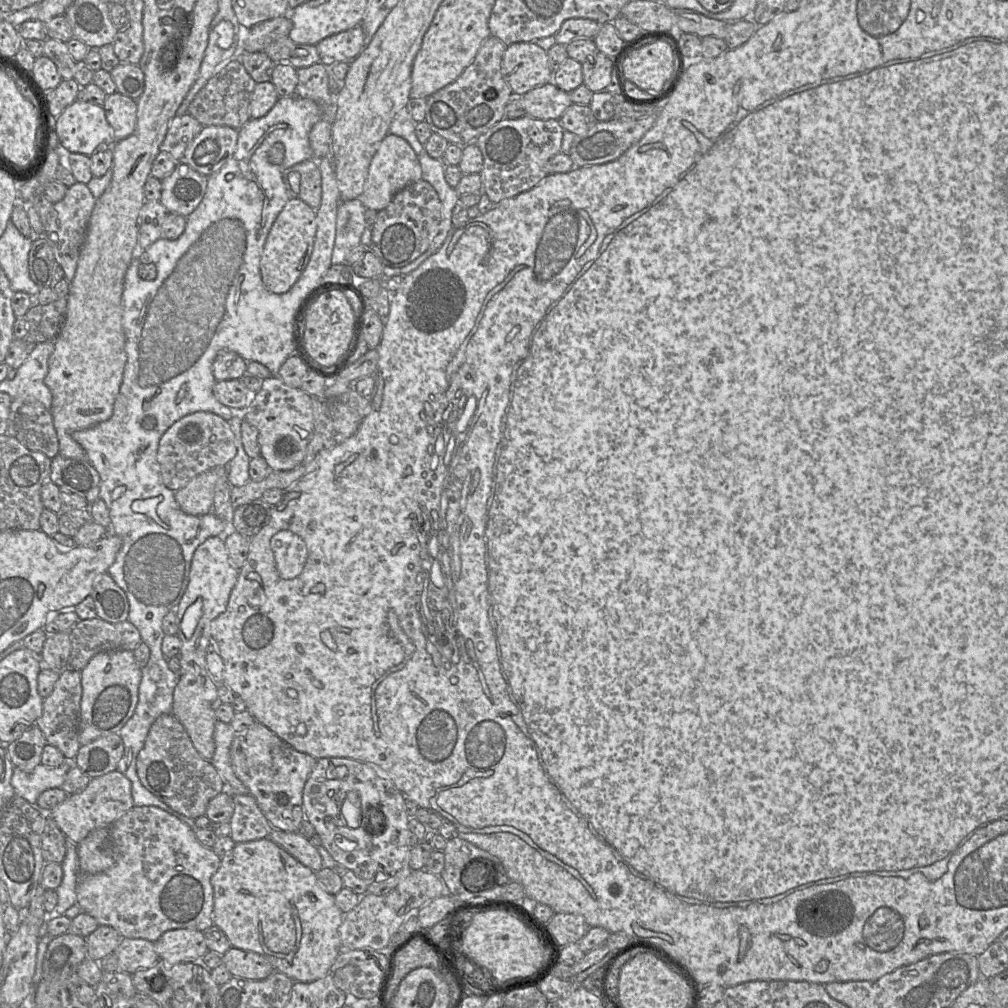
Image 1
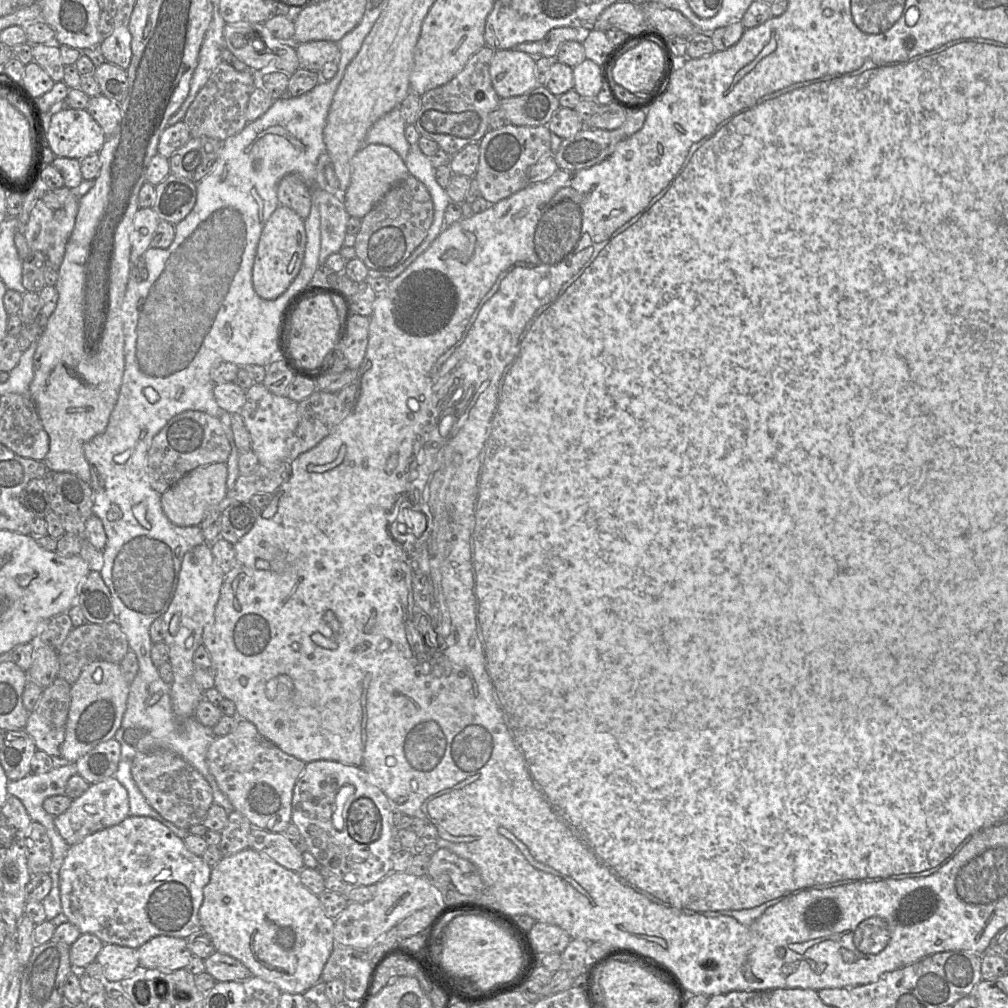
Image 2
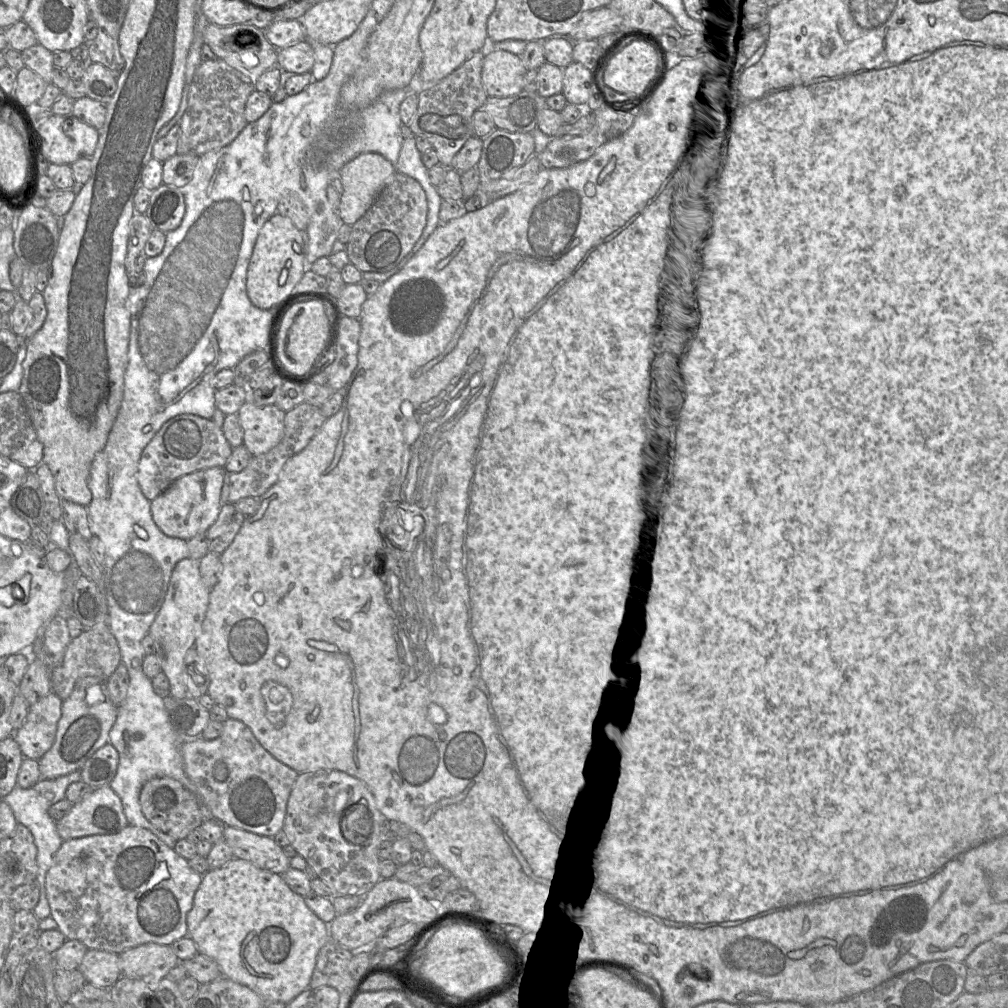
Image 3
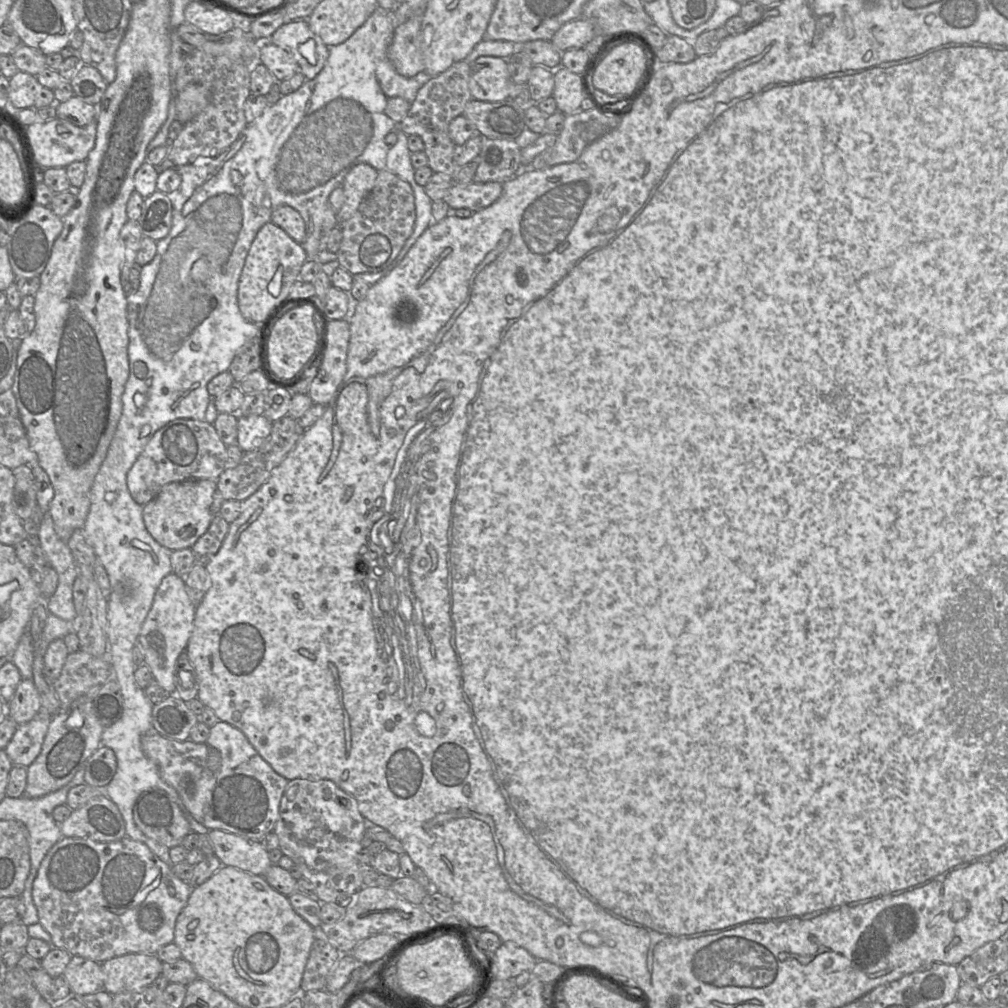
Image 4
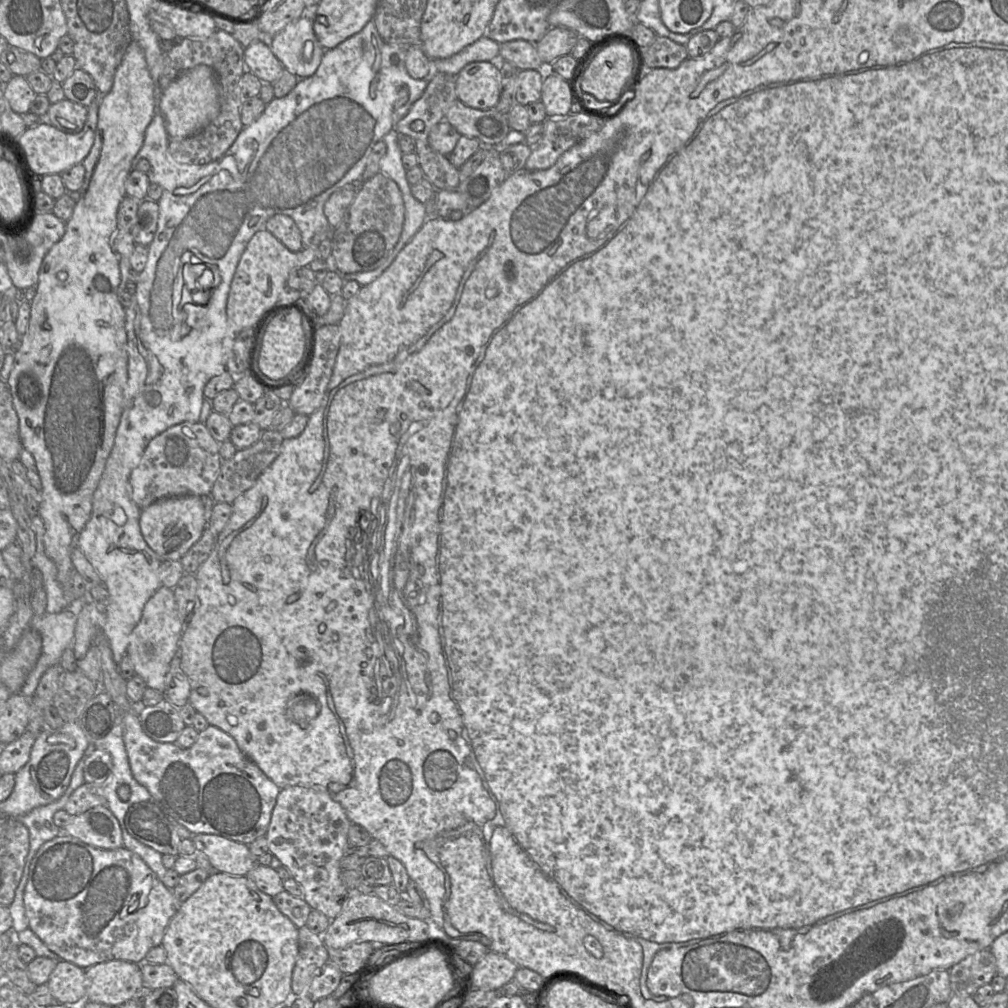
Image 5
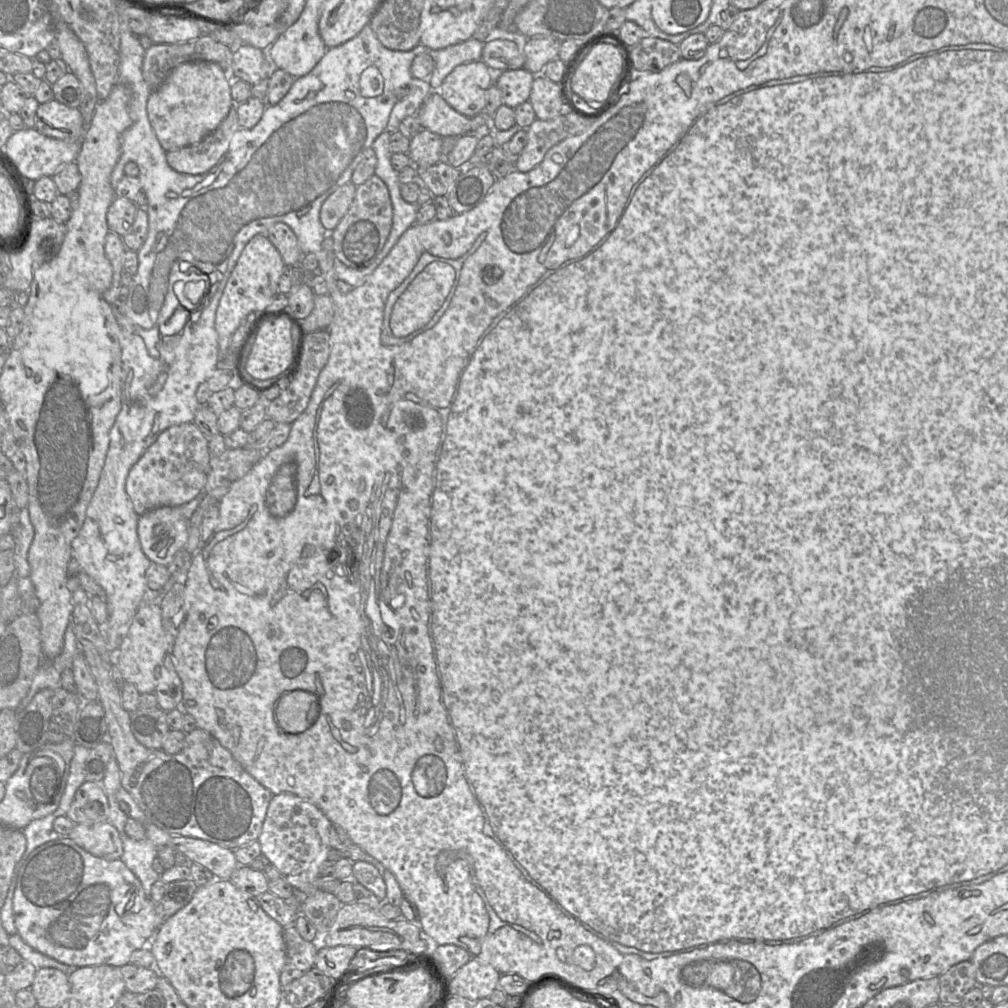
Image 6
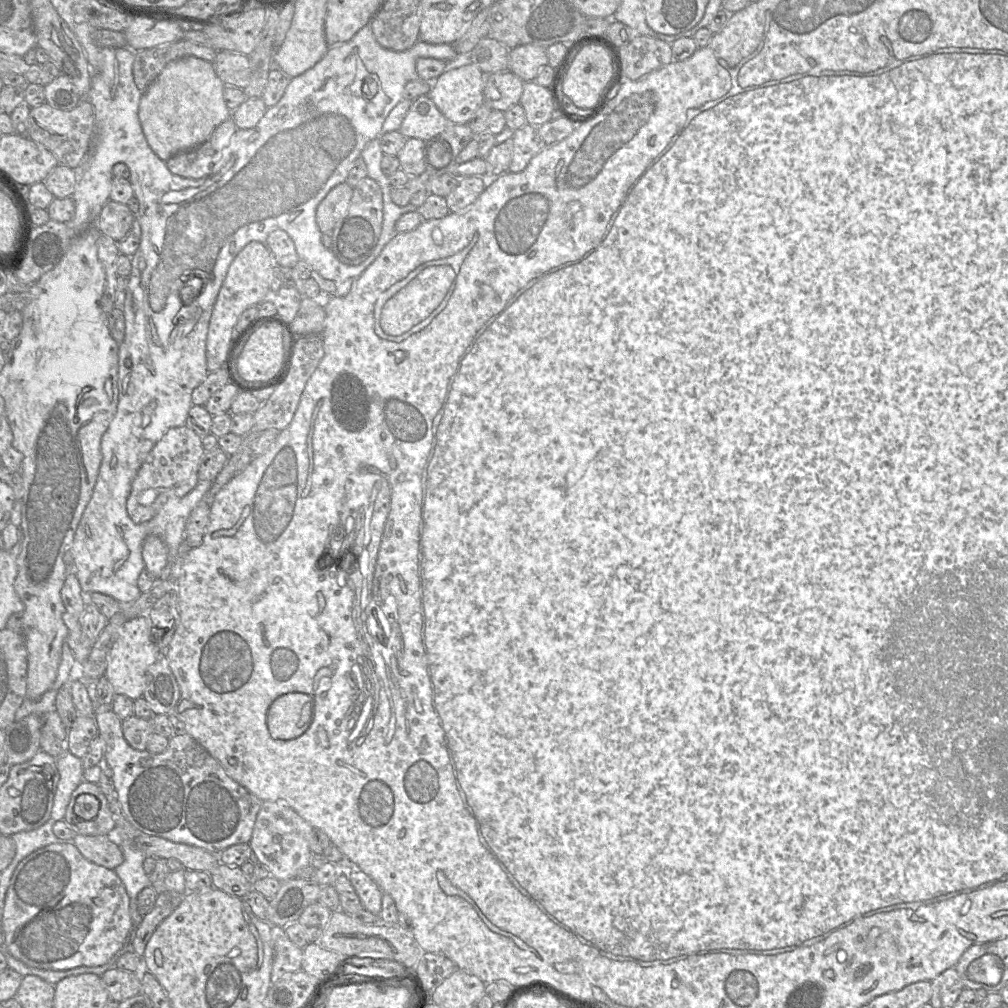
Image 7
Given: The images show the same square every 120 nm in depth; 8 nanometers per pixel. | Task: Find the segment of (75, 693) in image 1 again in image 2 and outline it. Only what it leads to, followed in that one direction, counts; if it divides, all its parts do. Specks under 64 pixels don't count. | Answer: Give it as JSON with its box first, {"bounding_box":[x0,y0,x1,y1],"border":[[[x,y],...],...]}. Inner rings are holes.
{"bounding_box":[24,677,71,758],"border":[[[57,677],[55,681],[43,690],[35,709],[28,715],[24,730],[33,739],[36,749],[53,758],[60,758],[60,746],[65,737],[66,723],[71,701],[71,685]]]}

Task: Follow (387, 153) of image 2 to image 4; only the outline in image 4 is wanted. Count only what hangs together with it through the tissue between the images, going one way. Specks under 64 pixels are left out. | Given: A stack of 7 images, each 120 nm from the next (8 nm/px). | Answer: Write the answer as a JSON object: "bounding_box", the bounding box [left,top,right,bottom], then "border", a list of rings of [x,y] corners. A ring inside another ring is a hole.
{"bounding_box":[337,163,379,225],"border":[[[362,163],[353,167],[345,176],[341,188],[344,191],[344,203],[337,213],[337,224],[342,225],[355,213],[360,203],[371,192],[379,171]]]}

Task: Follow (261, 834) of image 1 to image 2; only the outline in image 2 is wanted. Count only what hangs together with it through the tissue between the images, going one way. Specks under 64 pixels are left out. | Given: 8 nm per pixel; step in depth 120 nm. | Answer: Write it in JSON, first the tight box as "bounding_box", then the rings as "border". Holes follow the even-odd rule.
{"bounding_box":[218,809,251,857],"border":[[[234,809],[231,810],[228,815],[227,825],[220,832],[221,841],[218,847],[223,857],[249,848],[249,834],[251,829],[251,823],[243,814]]]}

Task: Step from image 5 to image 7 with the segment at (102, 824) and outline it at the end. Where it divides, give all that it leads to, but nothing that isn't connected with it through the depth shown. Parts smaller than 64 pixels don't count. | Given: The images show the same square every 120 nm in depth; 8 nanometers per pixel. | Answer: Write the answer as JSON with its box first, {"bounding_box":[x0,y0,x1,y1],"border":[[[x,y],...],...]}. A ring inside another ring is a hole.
{"bounding_box":[72,835,124,870],"border":[[[75,835],[72,842],[84,858],[102,867],[114,870],[124,861],[120,846],[109,835]]]}

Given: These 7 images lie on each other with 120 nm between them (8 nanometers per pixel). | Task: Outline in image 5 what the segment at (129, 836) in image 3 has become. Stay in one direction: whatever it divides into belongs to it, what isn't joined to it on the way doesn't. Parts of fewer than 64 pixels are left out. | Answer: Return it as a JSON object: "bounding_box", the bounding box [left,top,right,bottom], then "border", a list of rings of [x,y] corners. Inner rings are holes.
{"bounding_box":[24,833,179,969],"border":[[[66,833],[45,842],[33,857],[24,890],[24,907],[29,922],[28,928],[61,960],[71,962],[83,969],[111,960],[143,963],[148,951],[155,946],[161,945],[166,928],[179,908],[172,889],[168,889],[137,854],[124,847],[112,850],[96,848]]]}

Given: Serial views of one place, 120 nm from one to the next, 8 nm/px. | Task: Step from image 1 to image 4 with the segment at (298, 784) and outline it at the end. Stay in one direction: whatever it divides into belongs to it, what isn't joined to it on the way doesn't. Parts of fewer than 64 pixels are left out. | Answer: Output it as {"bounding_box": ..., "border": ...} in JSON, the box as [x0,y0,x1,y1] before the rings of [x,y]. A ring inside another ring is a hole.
{"bounding_box":[141,721,289,841],"border":[[[219,721],[210,728],[209,737],[203,743],[172,740],[150,731],[142,736],[141,748],[157,765],[163,781],[175,790],[186,816],[193,817],[209,830],[226,831],[248,840],[261,841],[274,831],[289,780],[272,769],[239,729]]]}

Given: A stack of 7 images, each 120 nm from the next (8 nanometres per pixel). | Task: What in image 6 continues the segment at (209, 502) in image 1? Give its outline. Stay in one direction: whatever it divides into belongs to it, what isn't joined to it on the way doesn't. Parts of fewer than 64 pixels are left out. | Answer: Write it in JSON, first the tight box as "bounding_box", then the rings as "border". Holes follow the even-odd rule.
{"bounding_box":[138,506,188,566],"border":[[[162,506],[138,518],[138,538],[146,557],[168,566],[188,541],[188,520],[178,506]]]}

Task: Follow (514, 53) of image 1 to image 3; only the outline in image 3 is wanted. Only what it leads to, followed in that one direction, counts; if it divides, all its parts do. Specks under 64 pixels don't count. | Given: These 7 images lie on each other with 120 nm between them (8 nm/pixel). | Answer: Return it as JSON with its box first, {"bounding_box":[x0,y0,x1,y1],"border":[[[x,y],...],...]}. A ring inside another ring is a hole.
{"bounding_box":[481,51,526,97],"border":[[[492,51],[483,59],[481,79],[488,97],[509,97],[523,91],[526,73],[516,54]]]}

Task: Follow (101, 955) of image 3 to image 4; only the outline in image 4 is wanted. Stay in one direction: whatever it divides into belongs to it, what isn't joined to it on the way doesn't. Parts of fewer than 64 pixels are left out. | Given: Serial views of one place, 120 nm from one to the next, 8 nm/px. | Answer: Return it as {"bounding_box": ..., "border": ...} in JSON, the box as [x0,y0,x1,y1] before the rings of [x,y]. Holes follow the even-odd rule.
{"bounding_box":[59,956,104,997],"border":[[[72,956],[63,974],[59,977],[67,981],[72,996],[82,997],[92,994],[104,987],[101,964],[81,956]]]}

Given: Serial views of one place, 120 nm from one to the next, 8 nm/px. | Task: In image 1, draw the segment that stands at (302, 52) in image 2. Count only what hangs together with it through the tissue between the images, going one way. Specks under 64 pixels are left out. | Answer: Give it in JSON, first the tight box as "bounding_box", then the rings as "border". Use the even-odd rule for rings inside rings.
{"bounding_box":[316,25,365,66],"border":[[[361,25],[333,34],[316,44],[320,63],[332,66],[336,62],[351,62],[365,47],[365,33]]]}

